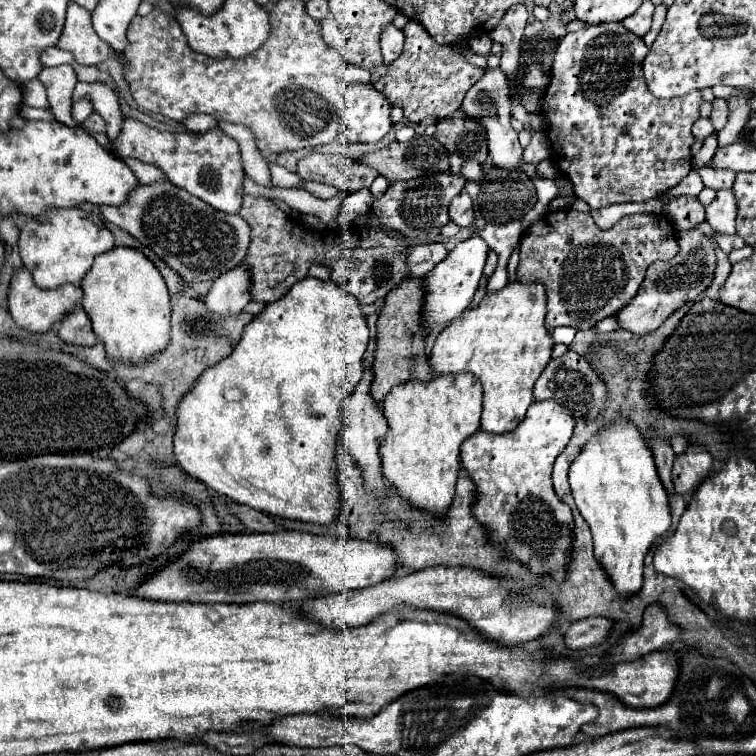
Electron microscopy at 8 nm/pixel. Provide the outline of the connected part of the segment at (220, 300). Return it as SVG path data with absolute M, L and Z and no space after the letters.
M238 265L222 273L210 287L204 303L208 311L228 315L240 313L250 303L250 273L244 265Z

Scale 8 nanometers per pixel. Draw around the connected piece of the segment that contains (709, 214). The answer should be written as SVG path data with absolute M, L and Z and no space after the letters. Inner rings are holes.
M732 189L718 191L716 199L706 207L706 219L718 233L736 233L734 219L736 219L736 197Z

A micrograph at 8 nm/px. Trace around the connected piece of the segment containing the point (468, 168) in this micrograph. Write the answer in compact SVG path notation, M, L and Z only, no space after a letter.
M466 159L462 165L460 165L460 173L464 175L464 177L468 177L468 179L476 179L478 175L480 175L480 165L478 163L474 163L472 159Z

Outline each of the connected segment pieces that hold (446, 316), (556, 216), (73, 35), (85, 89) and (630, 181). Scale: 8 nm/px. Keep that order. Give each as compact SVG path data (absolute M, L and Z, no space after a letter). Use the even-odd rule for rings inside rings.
M472 235L468 241L460 243L454 251L450 251L448 257L428 273L428 277L424 279L424 283L426 283L426 305L422 311L422 323L428 331L436 325L446 327L456 317L460 317L460 313L464 313L470 307L470 301L472 301L474 291L478 287L478 281L482 277L482 269L486 265L488 253L490 253L488 243L482 237Z
M562 209L556 213L546 213L538 219L538 223L530 225L528 231L520 239L520 263L516 269L516 277L522 283L540 281L548 293L548 315L546 327L554 331L558 325L568 325L574 329L592 329L598 321L616 315L620 309L632 301L640 283L644 281L646 269L654 261L668 261L678 253L678 241L672 229L672 223L662 213L636 213L622 217L610 229L600 229L590 213L582 213L576 209Z
M72 3L68 5L66 23L56 47L72 53L80 65L98 65L108 57L118 57L118 53L112 51L96 35L90 13L86 9L80 9L80 5Z
M82 83L82 89L74 89L74 101L88 95L94 103L94 111L98 111L106 123L108 123L108 137L110 139L116 139L118 133L120 133L120 125L122 121L126 119L124 113L120 111L120 105L118 105L118 95L114 93L114 89L110 85L102 85L102 83Z
M600 23L600 25L594 25L594 27L580 29L576 33L568 33L566 37L562 37L562 41L556 49L556 59L554 59L552 73L550 73L550 83L548 83L548 89L546 89L546 95L544 95L544 103L542 103L542 113L544 113L546 121L550 123L548 137L554 145L552 147L552 159L556 163L556 167L570 177L576 197L586 201L592 209L600 209L600 207L606 207L606 205L612 205L612 203L634 203L634 201L648 201L648 199L660 197L664 191L676 187L692 169L690 167L690 159L692 159L690 147L694 143L692 125L700 117L698 109L702 105L702 97L696 91L686 93L684 97L676 97L676 99L654 97L648 91L648 87L644 85L644 75L642 75L642 69L640 69L646 55L648 55L648 47L644 45L644 41L640 37L636 37L634 33L630 33L628 29L624 29L624 25L620 25L620 23Z

